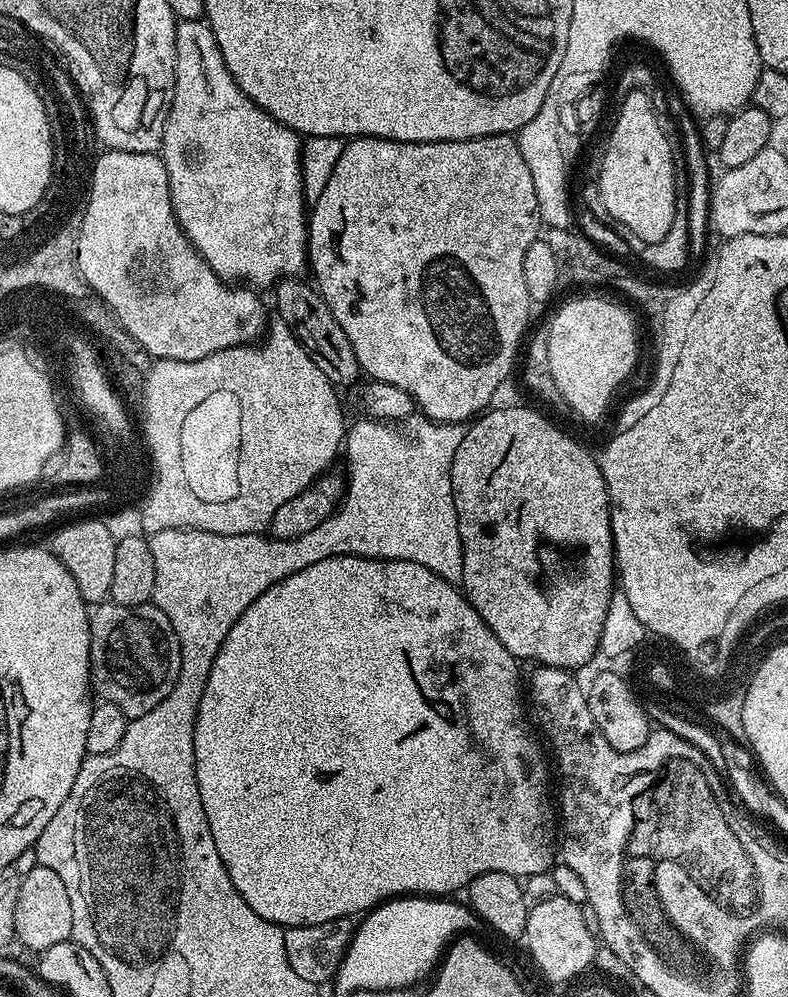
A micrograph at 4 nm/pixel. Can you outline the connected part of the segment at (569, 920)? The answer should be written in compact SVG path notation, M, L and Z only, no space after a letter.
M551 894L528 909L530 939L533 942L533 953L540 960L542 968L548 975L567 976L575 981L587 968L593 967L598 947L597 937L586 930L585 919L579 904L570 902L570 898L562 898Z

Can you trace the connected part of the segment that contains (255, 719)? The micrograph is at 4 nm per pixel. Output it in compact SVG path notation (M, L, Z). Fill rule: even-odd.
M335 556L335 557L334 557L334 558L322 558L322 562L314 562L314 566L306 566L306 570L298 570L298 571L297 571L297 572L295 572L295 573L294 573L294 574L290 574L290 575L289 575L289 576L287 576L287 577L286 577L286 578L282 578L282 579L281 579L281 580L279 580L279 582L277 582L277 584L275 584L275 585L274 585L274 586L270 586L270 590L266 590L266 591L265 591L265 592L264 592L264 593L263 593L263 594L261 594L261 596L259 596L259 597L258 597L258 598L254 598L254 602L250 602L250 606L249 606L249 607L248 607L248 608L247 608L247 609L246 609L246 610L245 610L245 611L244 611L244 613L243 613L243 614L242 614L242 618L238 618L238 622L234 622L234 626L230 626L230 634L226 634L226 642L222 642L222 650L218 650L218 658L214 658L214 666L210 666L210 678L206 678L206 690L202 690L202 702L201 702L201 703L200 703L200 705L199 705L199 706L198 706L198 714L197 714L197 715L196 715L196 725L195 725L195 726L194 726L194 762L195 762L195 763L196 763L196 777L197 777L197 778L198 778L198 794L199 794L199 795L200 795L200 797L201 797L201 798L202 798L202 810L206 810L206 822L210 822L210 834L214 834L214 846L218 846L218 858L222 858L222 866L226 866L226 874L230 874L230 882L234 882L234 886L235 886L235 887L236 887L236 889L237 889L237 890L238 890L238 894L242 894L242 898L246 898L246 906L250 906L250 910L254 910L254 914L258 914L258 915L259 915L259 916L261 916L261 917L262 917L262 918L266 918L266 919L267 919L267 920L269 920L269 921L270 921L270 922L274 922L274 923L275 923L275 924L279 924L279 925L280 925L280 927L281 927L281 928L283 928L283 929L286 929L286 928L301 928L301 927L302 927L302 926L310 926L310 925L311 925L311 924L317 924L317 923L318 923L318 922L330 922L330 921L331 921L331 920L333 920L333 919L334 919L334 918L342 918L342 917L343 917L343 916L351 916L351 917L353 917L353 918L356 918L356 917L359 917L359 916L360 916L360 915L361 915L361 914L367 914L367 913L369 913L369 912L371 912L371 911L372 911L372 909L373 909L373 908L375 908L375 907L377 907L377 906L379 906L379 905L381 905L381 904L383 904L383 903L385 903L385 902L387 902L387 901L389 901L389 900L391 900L391 899L393 899L393 898L404 898L404 897L407 897L407 896L408 896L408 895L409 895L409 894L423 894L423 895L425 895L425 896L427 896L427 897L429 897L429 898L444 898L444 897L447 897L447 896L448 896L448 895L449 895L449 894L456 894L456 893L452 893L452 892L456 892L456 891L458 891L458 890L459 890L459 888L460 888L460 891L461 891L461 890L464 890L464 889L467 889L467 887L468 887L468 884L469 884L469 882L471 882L471 881L472 881L472 880L473 880L473 879L474 879L474 878L478 878L478 877L479 877L479 876L481 876L481 875L482 875L482 874L490 874L490 873L491 873L491 872L501 872L501 873L502 873L502 874L510 874L510 875L511 875L511 876L515 876L515 877L517 877L517 878L525 878L525 877L524 877L524 876L540 876L540 875L542 875L542 874L543 874L543 872L544 872L544 871L545 871L545 872L544 872L544 875L545 875L545 873L547 873L547 872L548 872L548 871L549 871L549 869L551 869L551 868L552 868L552 867L553 867L553 864L554 864L554 861L555 861L555 860L556 860L556 859L557 859L557 856L558 856L558 812L557 812L557 809L556 809L556 808L555 808L555 807L554 807L554 796L553 796L553 793L552 793L552 796L551 796L551 794L550 794L550 793L548 793L548 764L547 764L547 762L546 762L546 761L544 761L544 752L543 752L543 750L542 750L542 749L540 749L540 744L539 744L539 742L538 742L538 741L536 741L536 736L537 736L537 733L536 733L536 732L535 732L535 731L534 731L534 728L533 728L533 732L534 732L534 733L532 733L532 728L531 728L531 726L530 726L530 725L528 725L528 716L527 716L527 714L526 714L526 713L524 713L524 704L525 704L525 708L526 708L526 696L525 696L525 693L524 693L524 692L523 692L523 691L522 691L522 680L521 680L521 684L520 684L520 668L519 668L519 667L520 667L520 668L521 668L521 665L520 665L520 664L519 664L519 663L518 663L518 661L517 661L517 659L516 659L516 657L514 657L514 656L512 656L512 655L511 655L511 654L510 654L510 650L506 650L506 646L502 646L502 642L498 642L498 638L494 638L494 634L493 634L493 633L492 633L492 631L491 631L491 630L490 630L490 626L486 626L486 622L482 622L482 618L481 618L481 617L480 617L480 615L479 615L479 614L478 614L478 610L474 610L474 606L473 606L473 605L472 605L472 603L470 603L470 601L469 601L469 600L467 600L467 598L465 598L465 596L464 596L464 594L463 594L463 591L461 591L461 589L460 589L460 588L459 588L459 587L457 587L457 585L455 585L455 584L451 584L451 583L450 583L450 582L449 582L449 581L448 581L448 580L444 580L444 579L442 579L442 577L440 577L440 576L439 576L439 575L438 575L438 574L434 574L434 570L426 570L426 566L418 566L418 562L406 562L406 561L405 561L405 560L375 560L375 559L374 559L374 558L362 558L362 557L361 557L361 556Z

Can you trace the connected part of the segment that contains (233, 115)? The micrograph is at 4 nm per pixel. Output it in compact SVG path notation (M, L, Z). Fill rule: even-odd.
M203 19L182 20L176 25L176 81L170 94L168 121L164 124L164 143L162 159L166 166L166 178L170 186L172 209L178 218L180 228L186 238L196 247L196 252L208 263L210 270L218 274L225 282L243 282L257 289L275 285L276 281L285 278L296 278L300 271L309 267L308 262L308 217L306 201L300 177L300 146L302 137L299 132L290 130L282 122L275 120L270 114L253 102L234 82L226 62L222 58L222 50L218 50L218 42L214 38L212 28Z

